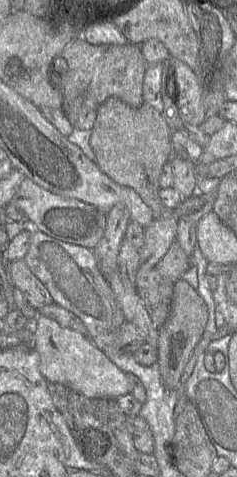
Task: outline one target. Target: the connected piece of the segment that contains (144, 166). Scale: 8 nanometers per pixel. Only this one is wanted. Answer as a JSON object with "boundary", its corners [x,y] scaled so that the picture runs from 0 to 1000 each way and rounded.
{"boundary":[[[468,203],[414,224],[388,268],[380,306],[401,323],[401,342],[456,371],[502,388],[570,398],[633,434],[654,457],[802,459],[840,465],[899,442],[916,400],[823,405],[743,436],[700,434],[671,413],[671,375],[688,348],[730,329],[722,270],[684,239],[603,218],[561,226],[498,205]]]}

